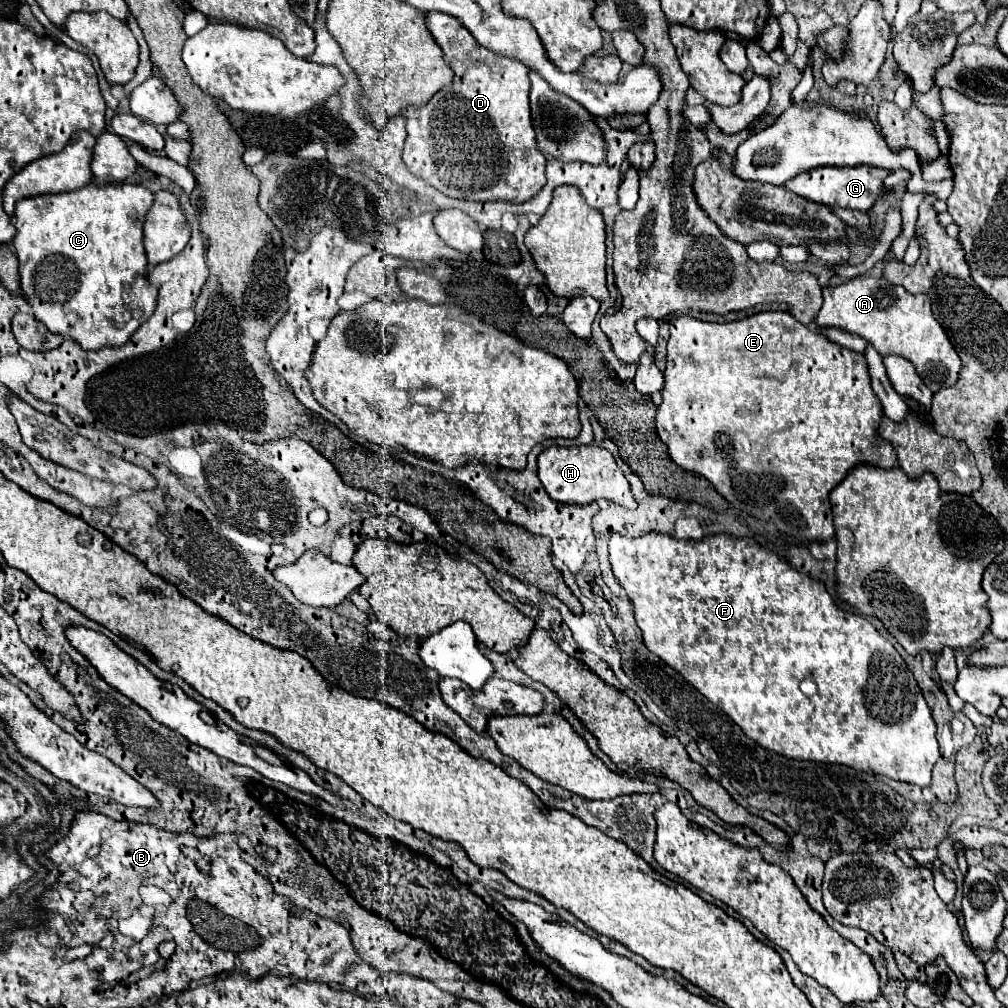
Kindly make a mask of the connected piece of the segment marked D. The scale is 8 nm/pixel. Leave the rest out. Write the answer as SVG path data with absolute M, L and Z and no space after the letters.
M440 11L426 13L426 25L432 33L434 41L440 45L444 53L444 61L454 71L454 81L450 87L440 89L428 105L410 107L406 111L406 147L404 147L404 163L408 169L454 199L470 199L470 201L528 201L534 197L542 185L546 183L546 157L538 151L534 143L536 135L532 129L530 117L530 79L528 67L510 57L496 57L486 47L478 47L474 37L454 19L452 15L442 15Z

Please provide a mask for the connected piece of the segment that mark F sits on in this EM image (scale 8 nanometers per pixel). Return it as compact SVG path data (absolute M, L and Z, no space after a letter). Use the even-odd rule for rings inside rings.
M614 533L608 541L608 553L610 553L610 565L614 571L614 577L624 587L626 595L630 597L630 601L634 605L636 623L644 633L644 645L654 655L658 655L666 665L670 665L674 671L678 671L706 699L710 699L714 705L718 705L760 747L780 753L788 759L838 763L838 765L852 767L856 771L880 773L880 775L896 779L896 781L908 781L908 783L916 783L916 785L930 783L930 773L932 773L934 763L940 757L940 747L936 741L936 723L934 723L930 709L920 693L920 687L916 685L914 675L906 667L900 653L892 647L892 643L886 641L874 629L872 623L836 607L836 603L828 595L824 583L798 573L786 561L780 559L775 552L758 545L750 537L736 539L730 535L708 535L708 537L702 537L700 541L690 541L690 539L682 541L682 539L676 539L670 535L662 535L662 533L648 533L638 539L628 539L628 537ZM804 679L812 679L818 685L818 693L814 693L812 697L806 697L800 691L800 681L804 681Z

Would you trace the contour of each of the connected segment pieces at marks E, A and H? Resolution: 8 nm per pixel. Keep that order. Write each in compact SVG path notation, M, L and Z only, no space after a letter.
M766 311L756 313L740 321L732 323L704 323L690 315L680 315L670 323L670 339L668 339L668 363L664 371L666 385L662 389L662 405L658 407L656 415L656 433L666 443L668 453L676 465L686 471L700 473L706 477L714 489L738 509L750 509L750 513L760 521L782 521L776 525L778 531L794 535L806 541L826 541L834 537L834 523L832 523L832 509L828 501L828 493L852 471L856 465L874 465L882 469L890 469L896 465L896 451L890 443L882 443L878 437L878 423L882 419L882 405L870 387L870 375L866 367L866 359L862 353L846 349L838 343L832 343L820 331L812 331L806 325L798 323L790 313L784 311Z
M861 275L834 285L824 287L824 305L816 315L816 325L820 329L836 327L848 333L864 337L882 357L902 355L912 361L922 381L936 393L942 387L950 387L958 379L960 357L948 341L946 331L934 319L930 309L930 299L922 293L908 293L902 285L894 285L882 277Z
M596 445L580 447L548 447L538 455L538 479L546 493L556 503L564 505L588 505L598 499L614 501L626 509L636 509L636 501L630 493L630 485L620 471L610 451Z

